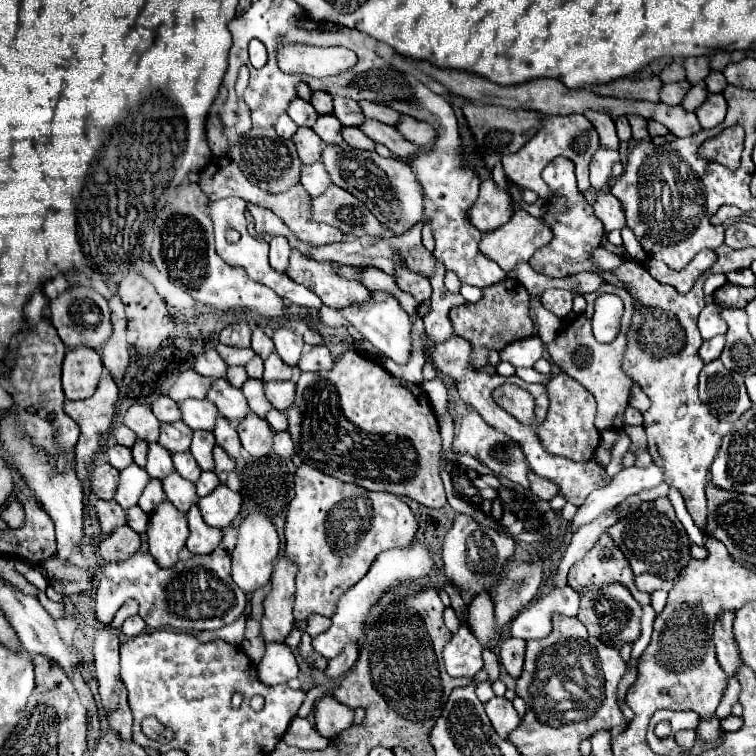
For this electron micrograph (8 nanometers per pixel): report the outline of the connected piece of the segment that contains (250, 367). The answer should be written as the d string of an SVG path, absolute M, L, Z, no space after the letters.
M253 356L253 358L247 362L245 370L247 370L247 374L249 374L251 378L261 378L261 376L263 376L263 360L261 360L259 356Z

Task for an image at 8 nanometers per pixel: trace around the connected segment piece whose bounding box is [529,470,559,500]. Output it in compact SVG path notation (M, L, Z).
M529 470L529 482L531 482L531 492L535 492L543 500L551 500L559 494L559 488L551 484L551 480L541 480L541 476L535 476L535 472Z

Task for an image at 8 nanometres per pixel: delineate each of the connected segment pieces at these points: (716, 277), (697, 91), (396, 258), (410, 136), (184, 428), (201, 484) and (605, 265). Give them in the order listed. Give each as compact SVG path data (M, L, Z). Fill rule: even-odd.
M710 274L706 278L703 286L705 295L712 295L715 290L723 286L727 282L725 274Z
M699 82L699 84L693 84L691 88L689 88L689 92L685 94L685 98L681 100L681 106L685 108L685 110L697 110L703 102L705 102L705 98L707 98L707 86L705 86L705 82Z
M393 252L391 258L393 258L393 262L395 262L395 274L393 274L393 278L395 278L397 286L399 286L403 292L411 294L411 296L417 300L417 304L421 304L423 300L427 300L427 298L431 296L429 278L423 276L423 274L419 274L419 272L415 272L415 270L411 270L411 268L405 264L405 260L401 258L399 252Z
M401 116L399 122L395 124L395 128L401 132L401 136L405 136L405 140L409 140L421 148L425 148L427 144L433 144L433 140L435 140L435 128L425 122L413 120L411 116Z
M177 420L177 422L169 422L169 424L161 424L159 444L163 448L167 448L169 452L185 452L185 450L189 450L191 436L193 436L193 430L185 422Z
M201 472L201 478L197 480L195 486L197 486L197 496L207 496L219 486L219 478L215 476L215 472Z
M599 246L593 254L591 254L591 260L593 260L593 264L595 264L595 268L597 270L613 270L613 268L617 268L621 262L623 262L623 258L619 258L617 254L611 254L611 252L607 252L603 246Z

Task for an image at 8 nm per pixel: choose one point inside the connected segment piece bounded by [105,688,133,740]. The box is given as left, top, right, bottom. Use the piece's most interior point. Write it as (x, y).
(121, 721)

